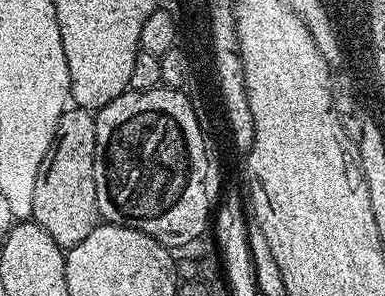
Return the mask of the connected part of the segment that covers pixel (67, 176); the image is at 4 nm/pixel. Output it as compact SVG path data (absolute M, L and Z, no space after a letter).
M67 108L57 123L55 142L41 163L41 171L37 171L30 220L47 231L65 251L81 243L101 221L93 179L96 139L95 113L90 109Z

